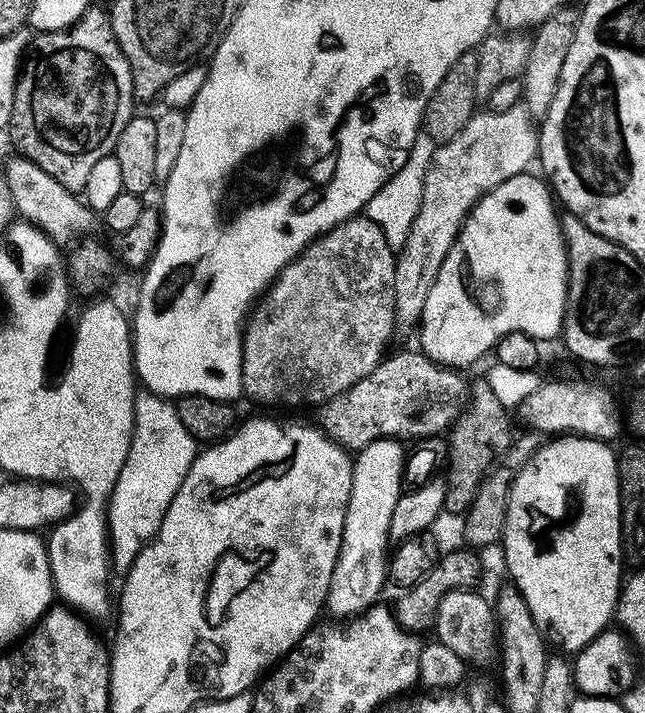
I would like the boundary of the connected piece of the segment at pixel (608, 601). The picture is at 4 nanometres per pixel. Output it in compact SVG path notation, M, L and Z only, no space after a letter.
M560 434L547 442L541 443L540 449L518 469L516 477L510 484L510 498L506 510L502 549L504 548L504 564L512 575L511 583L526 598L526 606L530 606L530 614L543 632L549 645L557 644L564 654L575 654L586 647L599 633L609 627L616 610L616 601L620 599L622 575L620 563L626 560L624 545L620 543L620 466L615 451L611 452L609 445L602 440L592 440L588 436L575 434Z

